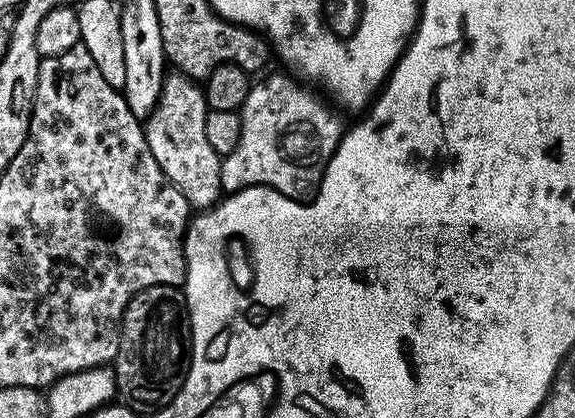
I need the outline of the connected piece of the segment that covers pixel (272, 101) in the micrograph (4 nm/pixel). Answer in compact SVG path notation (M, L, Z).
M275 72L252 83L249 98L245 98L238 111L241 138L237 138L237 146L221 160L224 193L260 184L294 200L307 202L318 190L329 158L344 134L345 124L339 121L340 113L334 107L327 108L326 99L315 97L314 87L294 75L286 75Z

